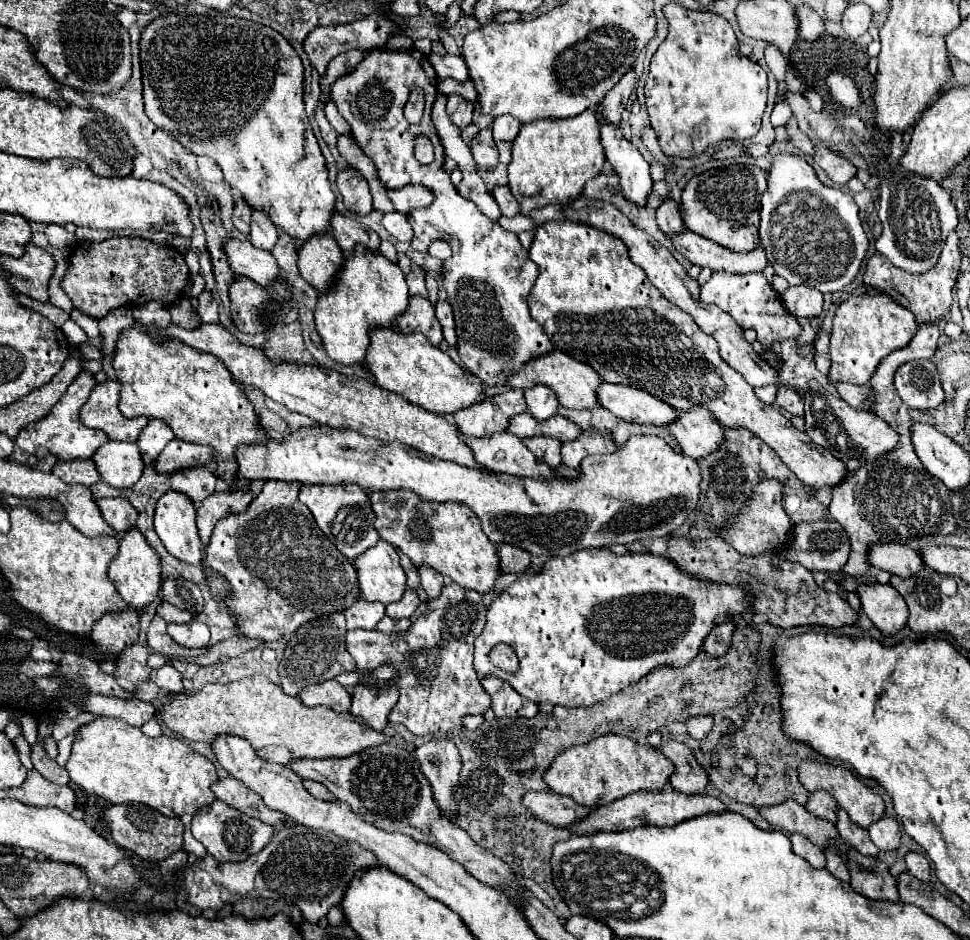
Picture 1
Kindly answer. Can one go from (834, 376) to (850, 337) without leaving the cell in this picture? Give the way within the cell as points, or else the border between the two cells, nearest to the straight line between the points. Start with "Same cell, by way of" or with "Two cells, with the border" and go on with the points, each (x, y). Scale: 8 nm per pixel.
Same cell, by way of (835, 370), (842, 370)

